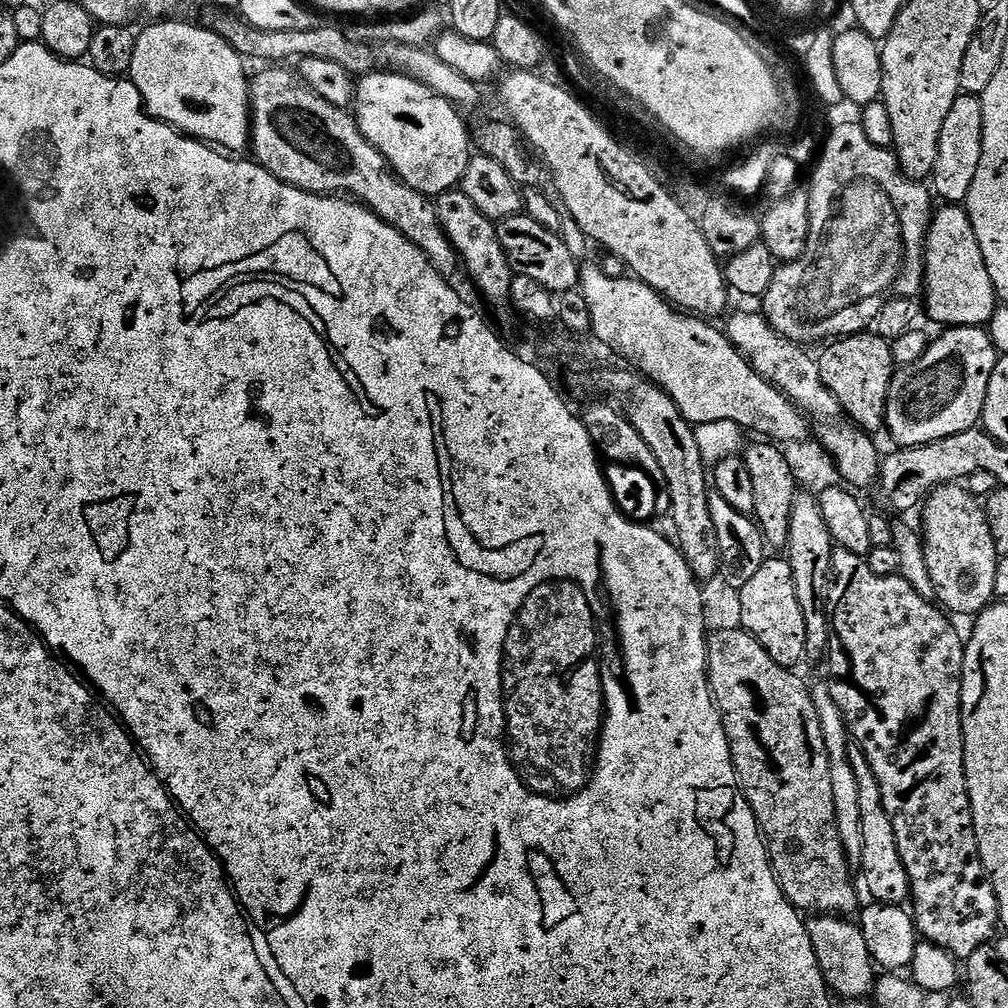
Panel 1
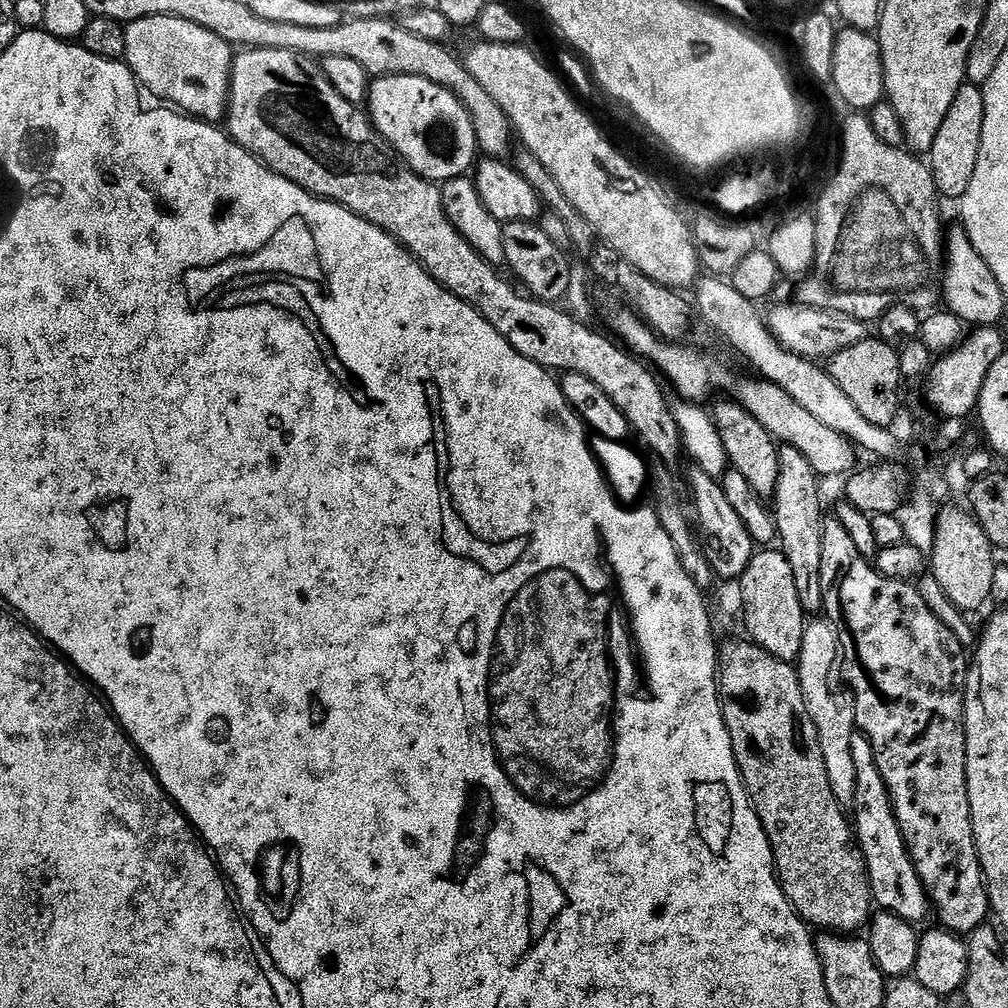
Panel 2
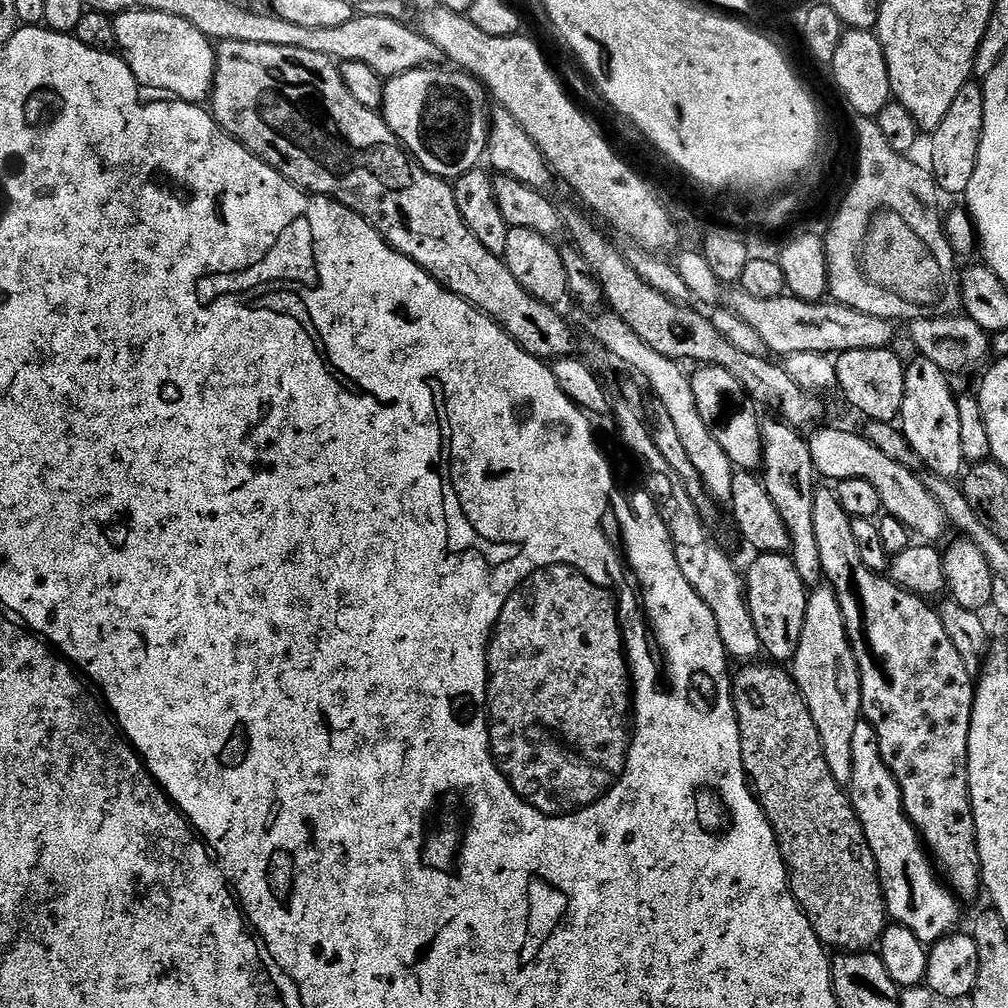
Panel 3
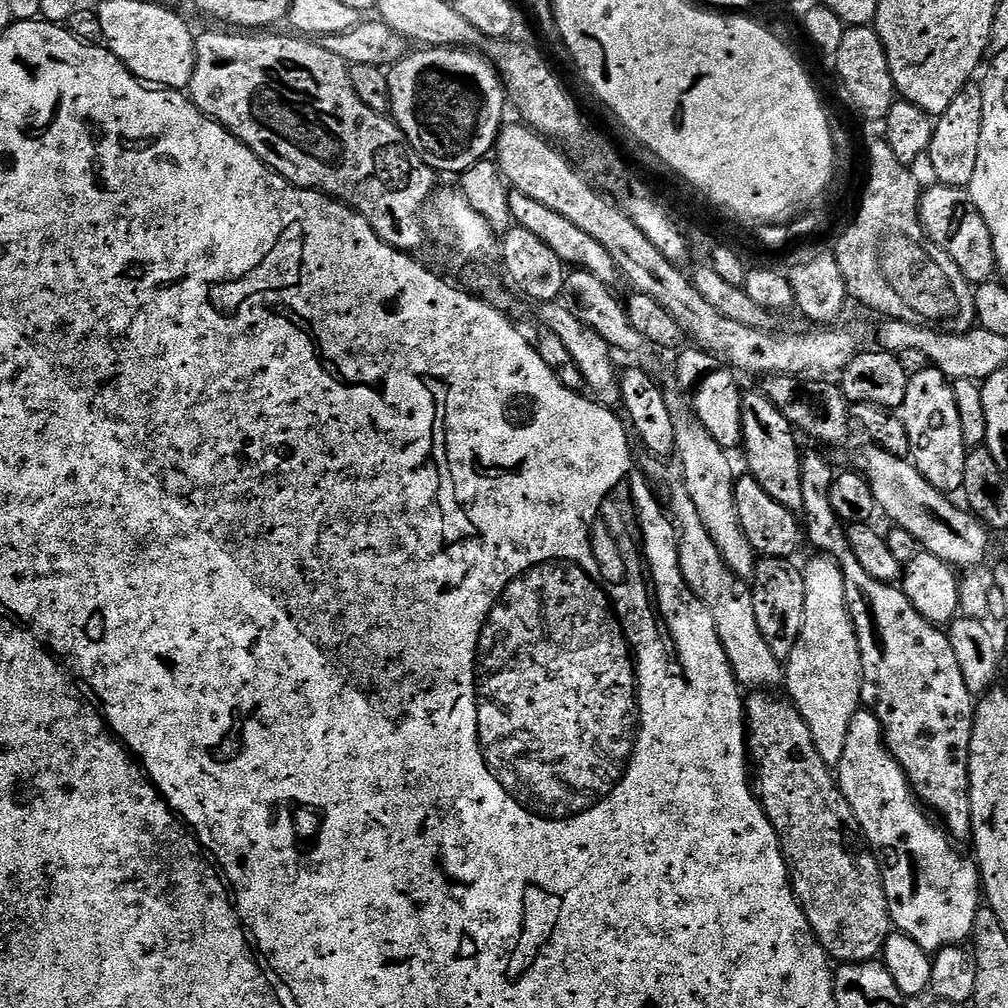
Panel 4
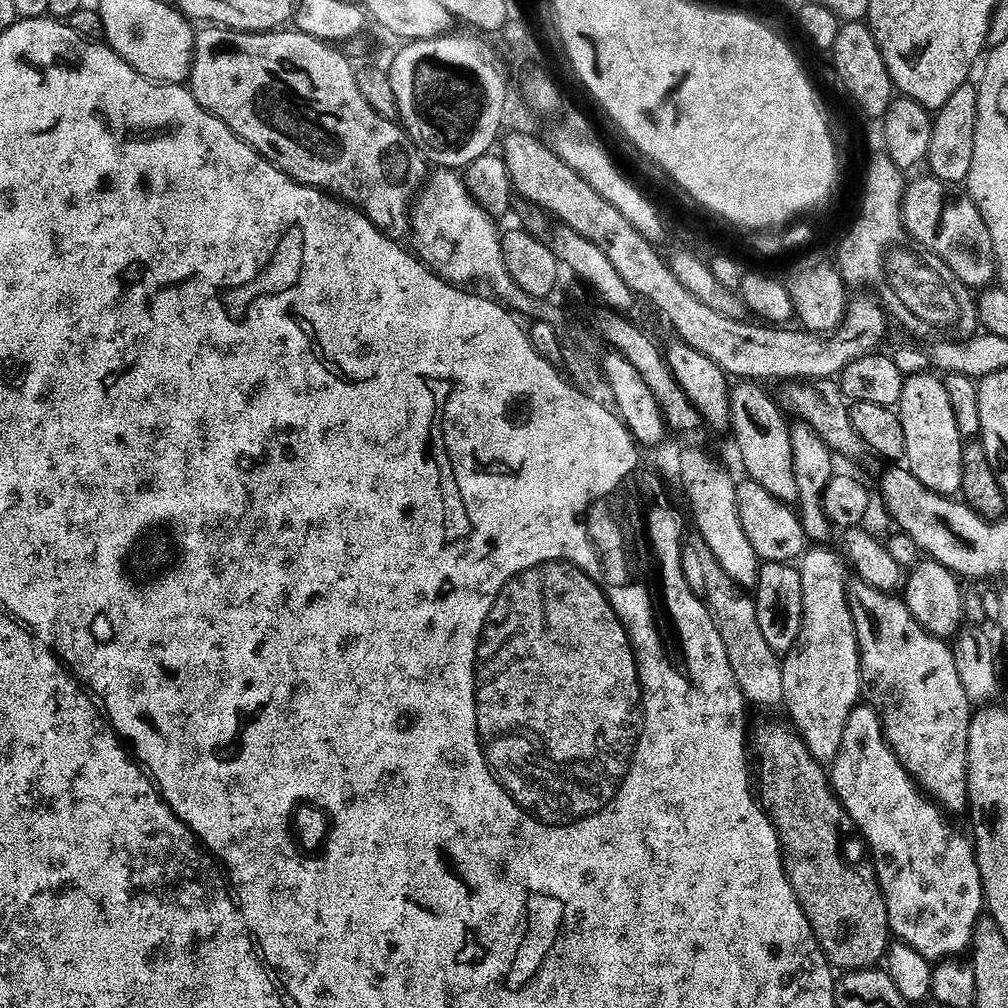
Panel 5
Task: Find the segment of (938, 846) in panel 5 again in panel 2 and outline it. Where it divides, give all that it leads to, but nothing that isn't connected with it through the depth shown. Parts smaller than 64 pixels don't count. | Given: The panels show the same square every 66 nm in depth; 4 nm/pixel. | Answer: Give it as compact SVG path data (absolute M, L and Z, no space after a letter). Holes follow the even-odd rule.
M863 734L853 735L850 750L854 754L854 770L856 771L854 836L858 841L861 854L864 855L864 865L868 868L868 884L872 888L873 901L883 911L891 912L913 926L919 925L919 920L930 916L930 901L904 845L900 827L892 812L892 800L888 796L888 787L884 785L884 779L880 777L880 772L876 769L876 759L868 737Z

